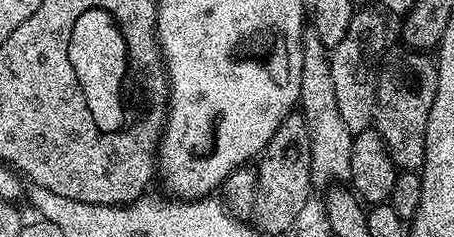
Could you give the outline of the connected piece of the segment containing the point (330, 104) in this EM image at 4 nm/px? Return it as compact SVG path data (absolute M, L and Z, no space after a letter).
M312 27L306 28L303 43L303 75L301 76L301 100L299 102L299 112L304 117L309 128L309 138L311 139L311 159L313 160L313 184L328 186L330 183L345 183L349 180L351 171L351 143L355 136L351 131L347 131L347 123L343 123L339 116L339 103L335 103L335 83L331 83L331 67L329 66L329 53L327 47L315 35Z

